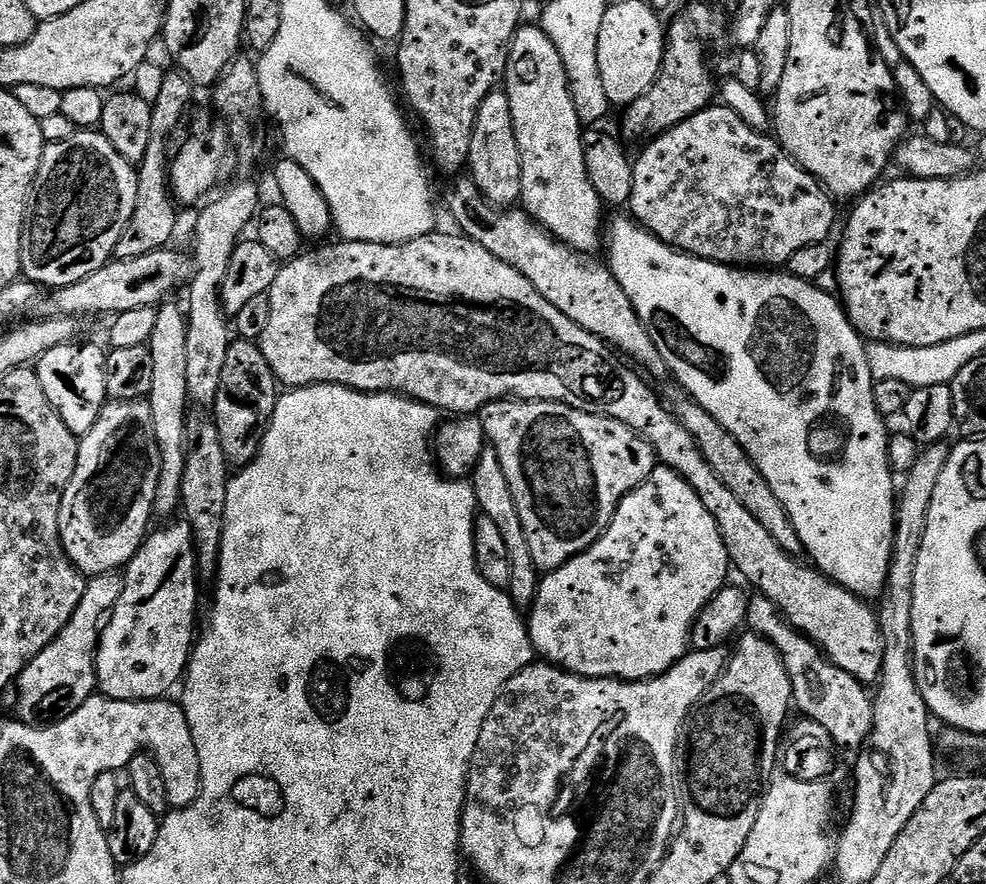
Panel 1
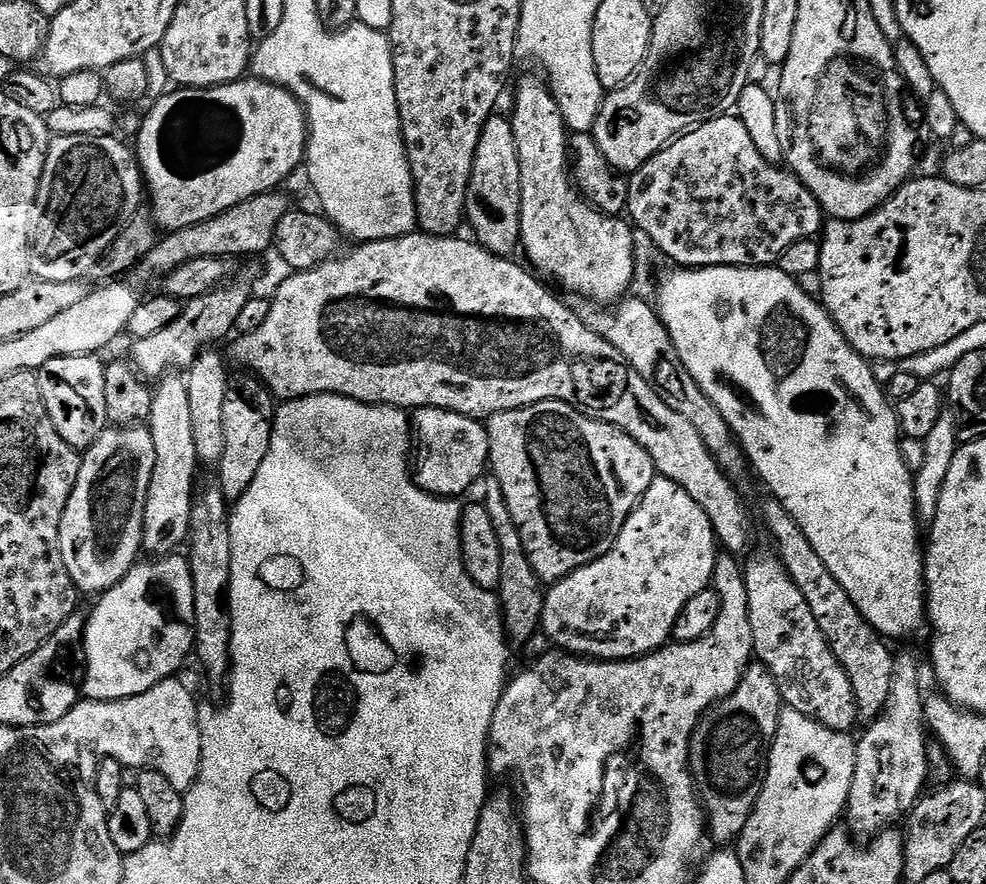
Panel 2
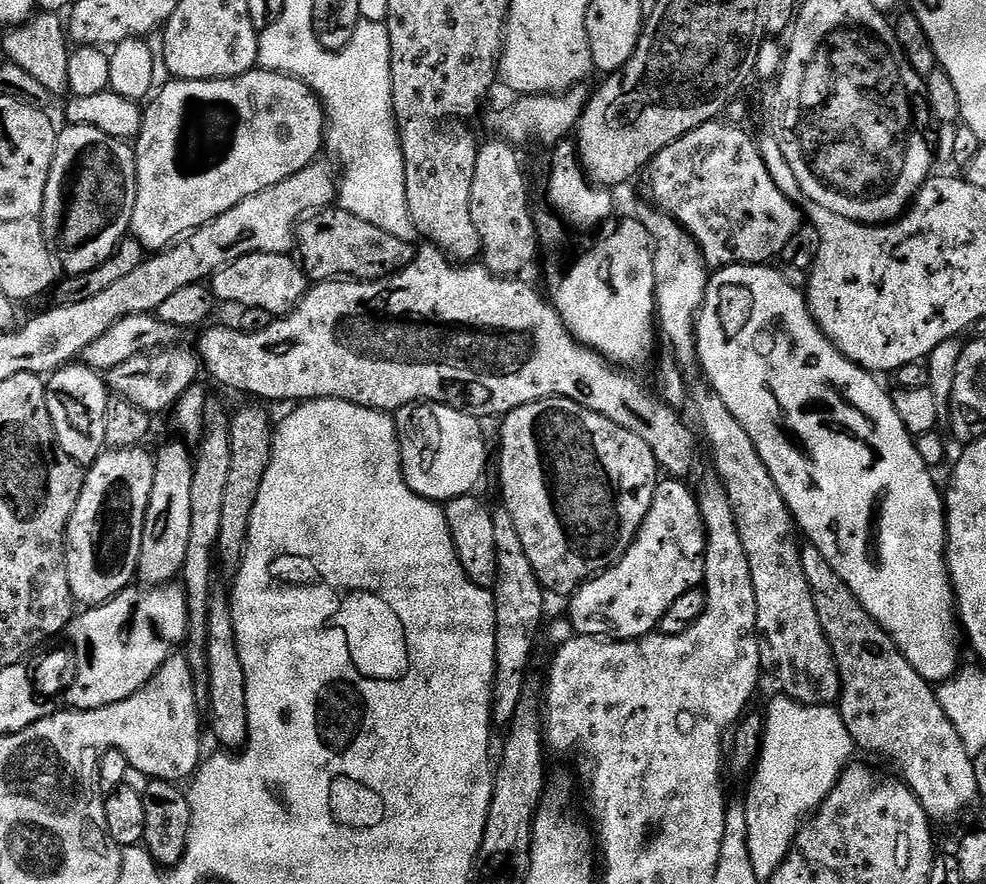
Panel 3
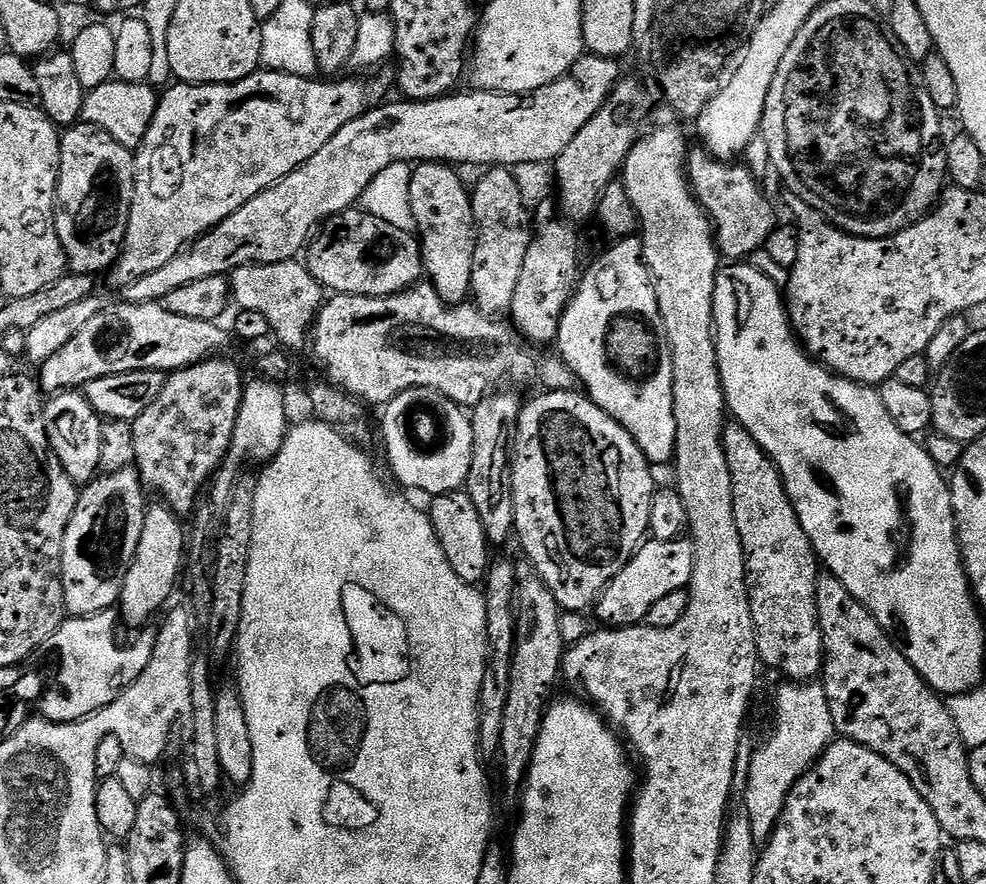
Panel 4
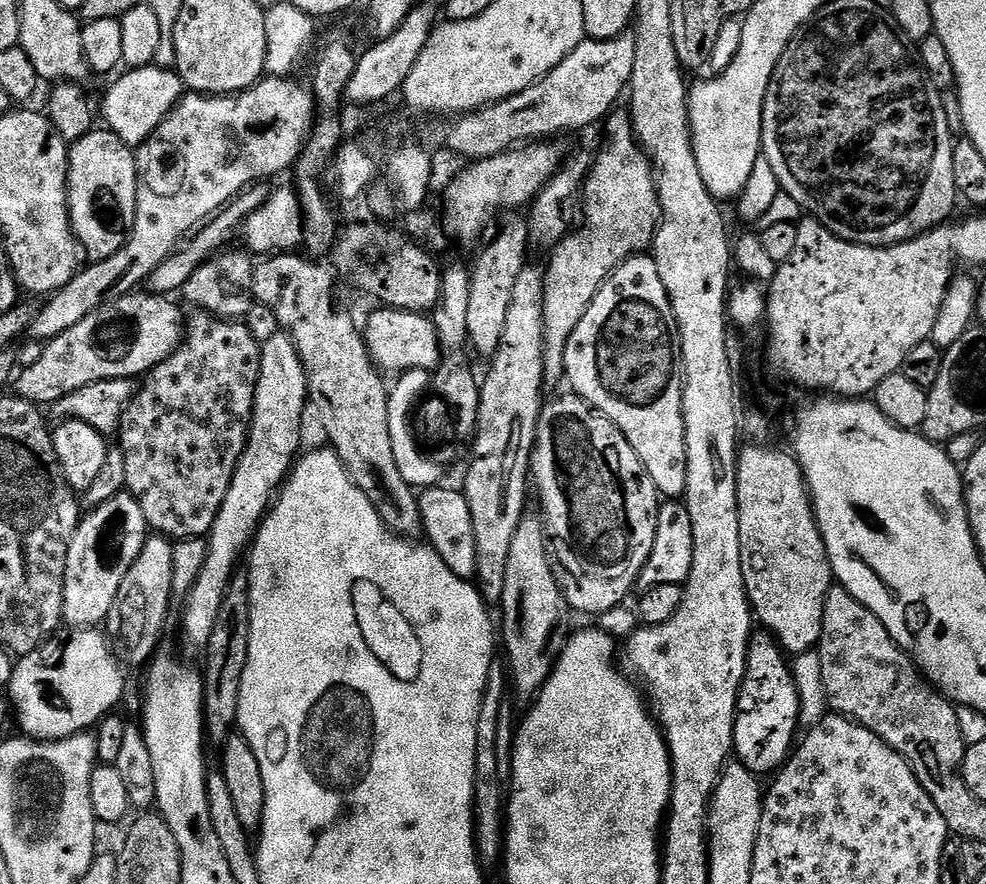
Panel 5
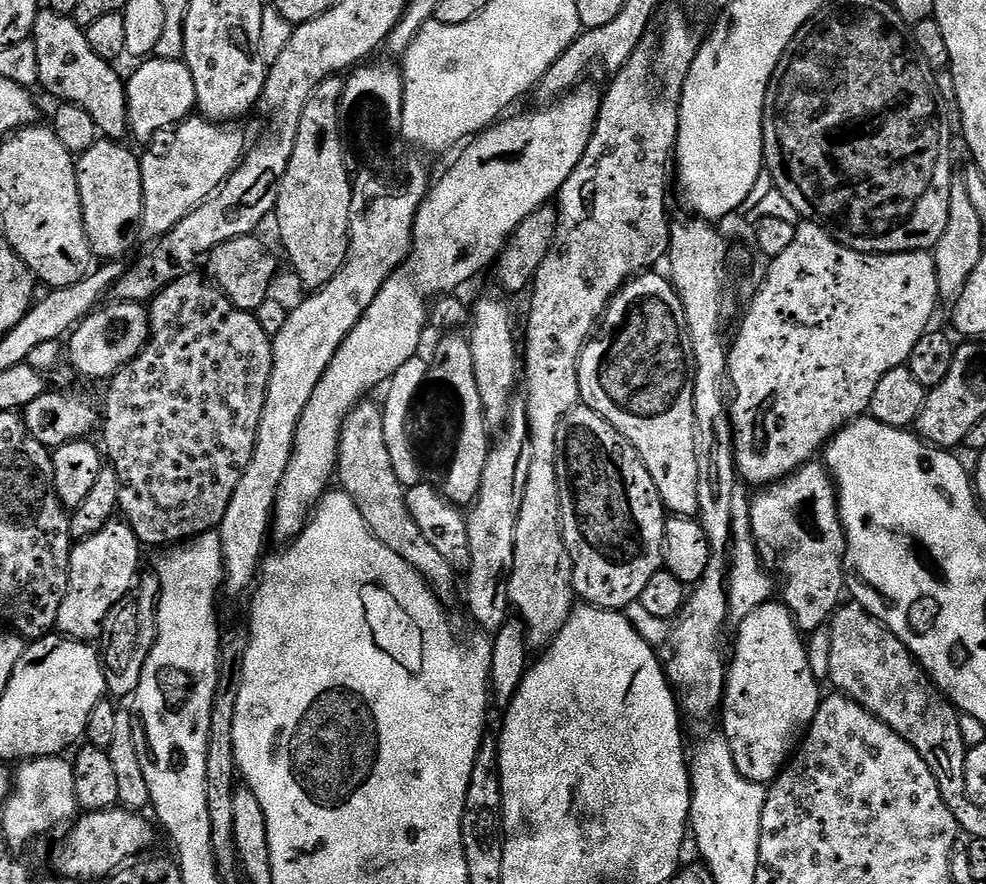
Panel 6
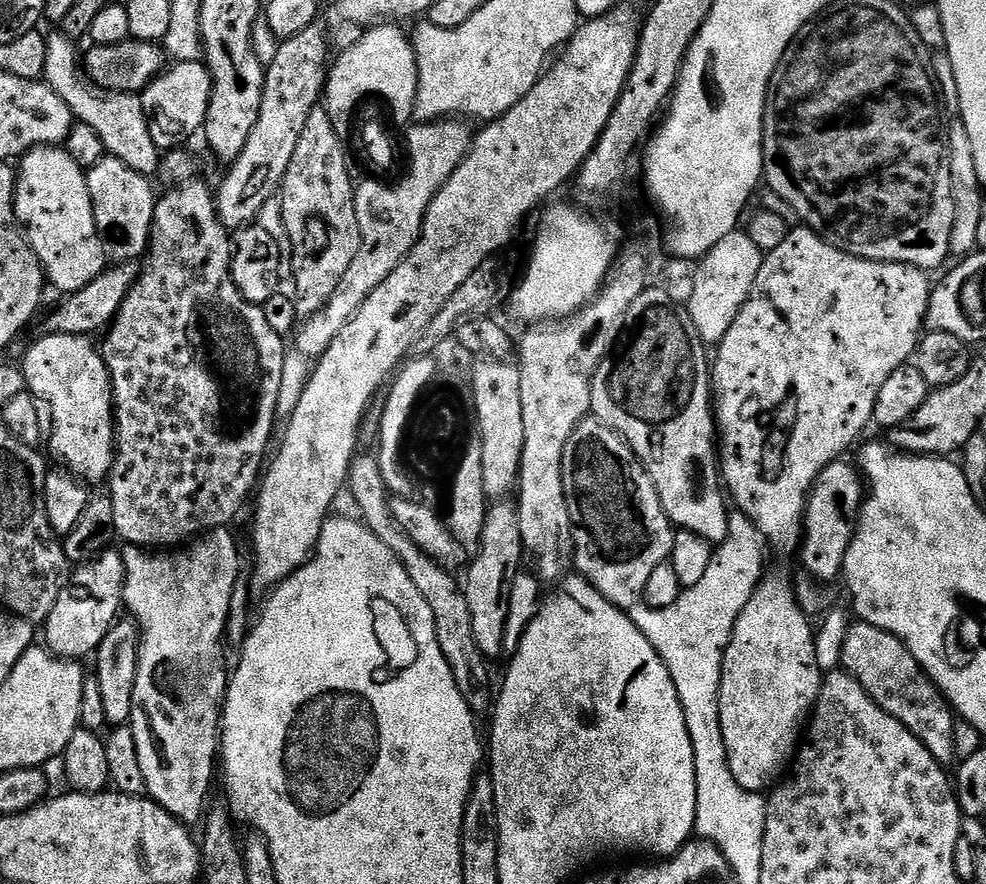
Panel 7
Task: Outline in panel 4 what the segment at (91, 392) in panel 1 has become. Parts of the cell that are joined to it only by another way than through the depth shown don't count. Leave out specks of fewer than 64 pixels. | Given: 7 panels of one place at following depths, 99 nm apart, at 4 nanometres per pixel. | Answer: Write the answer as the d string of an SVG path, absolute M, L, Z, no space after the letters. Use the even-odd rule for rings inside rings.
M69 390L55 393L44 405L46 434L58 462L77 486L87 486L100 472L99 458L102 456L102 432L105 421L84 397L83 391Z

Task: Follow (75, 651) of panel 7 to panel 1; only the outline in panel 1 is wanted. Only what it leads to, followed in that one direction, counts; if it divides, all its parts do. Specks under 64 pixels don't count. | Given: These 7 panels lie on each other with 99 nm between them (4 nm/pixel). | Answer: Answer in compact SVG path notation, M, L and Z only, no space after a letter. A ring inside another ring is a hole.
M138 399L130 401L118 400L105 404L98 422L80 440L80 449L78 450L78 462L74 470L74 478L70 478L70 486L66 486L62 506L58 514L58 526L60 527L60 541L70 558L70 562L79 572L83 572L85 577L91 578L101 576L107 572L114 572L123 569L136 556L140 545L144 543L149 535L150 527L148 523L154 517L154 498L158 490L158 478L160 477L160 451L158 450L158 438L154 438L154 418L148 405L147 399Z

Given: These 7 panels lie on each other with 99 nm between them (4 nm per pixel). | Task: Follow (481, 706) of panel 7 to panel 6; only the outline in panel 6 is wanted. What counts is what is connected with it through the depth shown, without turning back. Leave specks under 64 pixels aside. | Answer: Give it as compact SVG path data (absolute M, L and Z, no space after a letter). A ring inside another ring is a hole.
M368 403L357 404L355 410L344 417L344 429L340 431L340 453L336 459L339 487L352 499L354 506L358 506L373 536L377 536L386 547L394 550L394 554L398 554L402 562L409 564L437 596L441 598L452 596L456 592L457 569L452 568L450 562L446 562L446 558L442 558L442 554L438 554L436 547L425 538L422 530L418 530L418 522L414 522L414 514L410 514L405 486L402 482L398 482L398 474L394 474L394 462L390 462L390 446L386 442L383 407L379 403Z

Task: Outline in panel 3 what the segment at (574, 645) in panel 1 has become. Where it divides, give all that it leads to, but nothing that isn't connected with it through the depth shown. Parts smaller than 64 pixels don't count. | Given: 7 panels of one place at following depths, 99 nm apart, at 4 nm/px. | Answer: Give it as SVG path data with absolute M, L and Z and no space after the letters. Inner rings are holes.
M664 478L656 485L656 493L650 502L650 510L646 514L646 518L642 522L642 526L638 530L638 534L634 538L634 542L630 546L630 550L626 550L626 554L612 568L607 568L601 572L599 576L593 576L587 580L584 585L576 589L572 593L568 604L568 620L572 623L573 633L576 636L598 636L601 640L641 640L643 636L651 636L659 629L662 622L662 614L666 614L666 610L670 610L677 598L682 598L682 594L686 594L686 590L698 588L704 582L704 523L700 517L700 505L698 496L695 491L692 492L687 488L685 481L680 478Z

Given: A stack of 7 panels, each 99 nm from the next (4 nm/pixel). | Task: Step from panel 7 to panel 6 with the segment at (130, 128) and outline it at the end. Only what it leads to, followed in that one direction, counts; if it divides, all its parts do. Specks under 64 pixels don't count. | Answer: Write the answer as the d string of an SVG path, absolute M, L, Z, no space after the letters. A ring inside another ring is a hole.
M41 10L36 16L30 39L38 50L39 87L66 104L77 104L94 118L101 137L117 142L129 135L128 90L125 77L115 72L109 61L98 58L90 47L88 33L79 28L71 16L60 12Z

